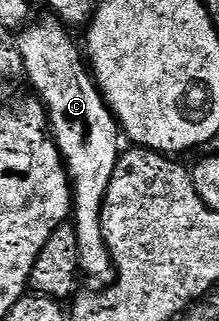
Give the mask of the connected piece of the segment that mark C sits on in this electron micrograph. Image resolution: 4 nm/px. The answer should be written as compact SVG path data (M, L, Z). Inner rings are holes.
M50 17L27 24L16 44L22 56L24 77L34 84L35 91L39 93L35 94L46 107L49 128L70 175L72 224L76 231L76 243L80 243L81 272L85 276L87 273L98 284L95 286L106 287L115 280L116 270L102 234L102 204L120 156L120 126L91 70L84 64L83 50L74 46L70 38L71 30Z

